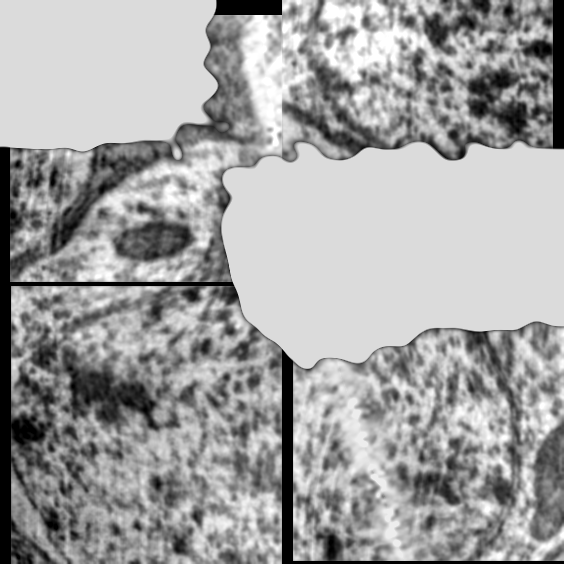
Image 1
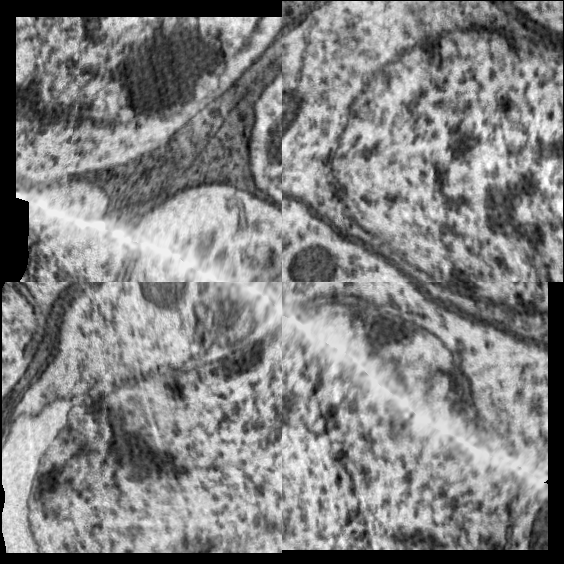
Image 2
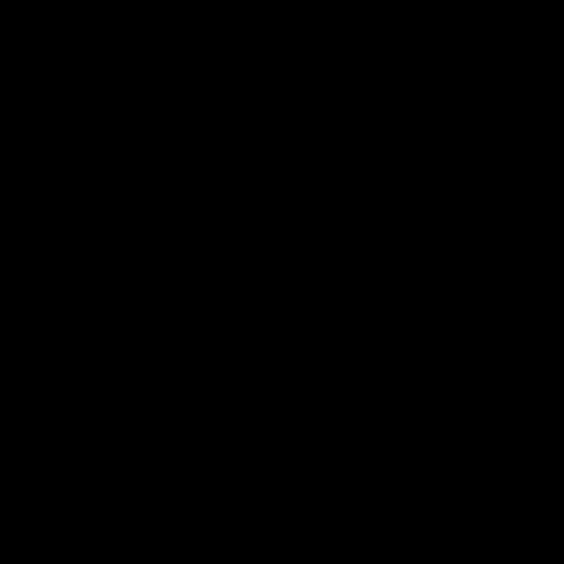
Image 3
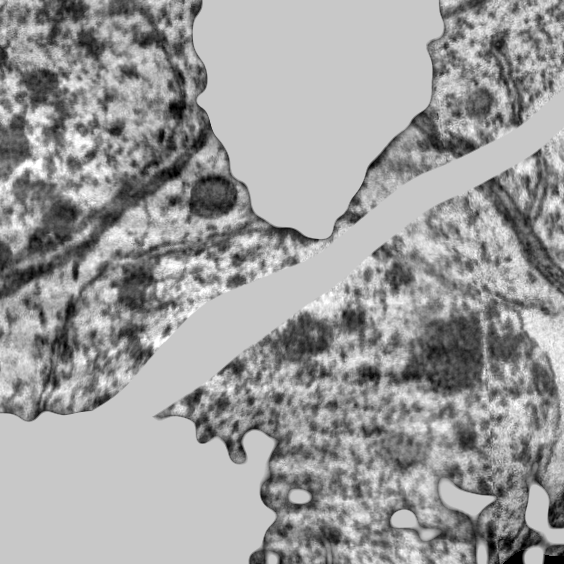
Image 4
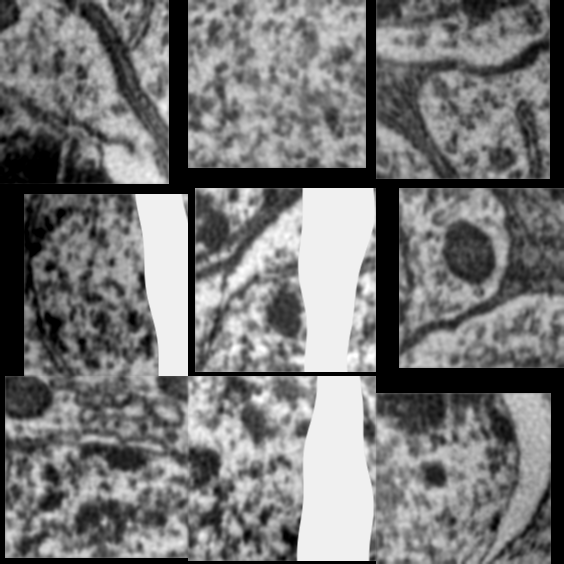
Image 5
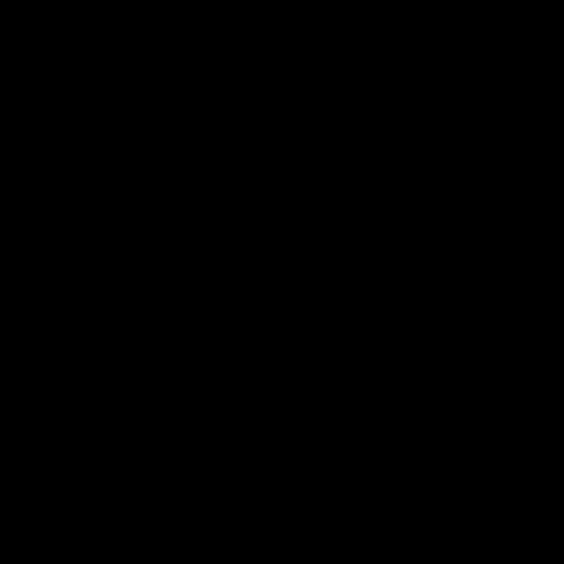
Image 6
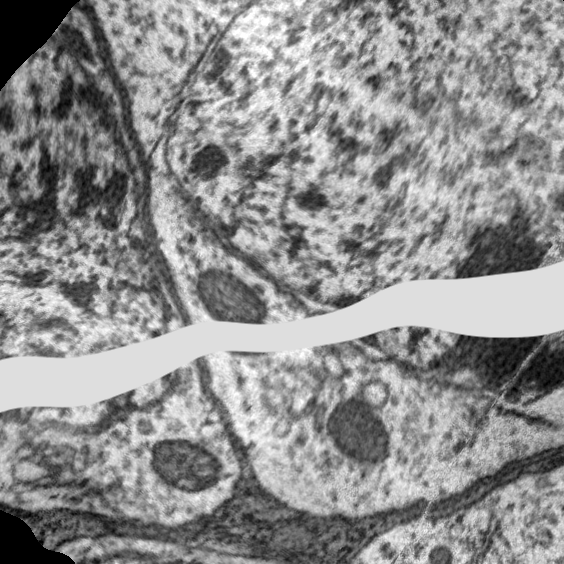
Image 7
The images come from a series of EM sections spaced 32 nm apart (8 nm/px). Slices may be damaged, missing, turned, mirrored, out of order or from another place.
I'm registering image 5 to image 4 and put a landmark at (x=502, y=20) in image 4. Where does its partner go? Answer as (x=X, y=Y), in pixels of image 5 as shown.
(x=531, y=91)

